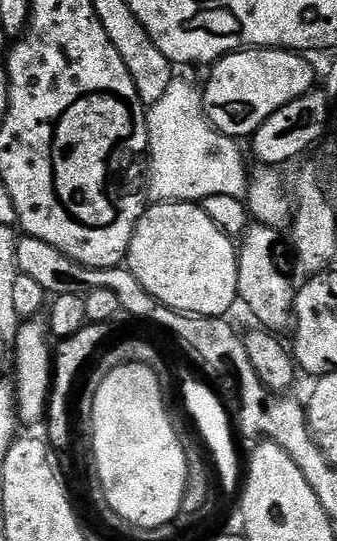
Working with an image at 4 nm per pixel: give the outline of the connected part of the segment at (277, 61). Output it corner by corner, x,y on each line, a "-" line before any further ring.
242,48
233,51
232,54
223,55
222,58
212,63
210,70
213,71
210,72
205,86
203,85
201,99
205,117
220,134
226,134
234,140
248,139
270,116
279,112
279,108
291,104
291,100
314,89
313,66
305,58
308,57
280,48

